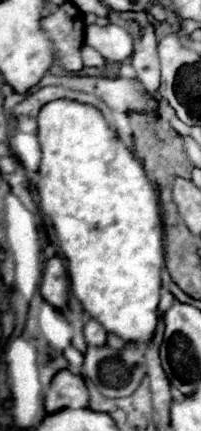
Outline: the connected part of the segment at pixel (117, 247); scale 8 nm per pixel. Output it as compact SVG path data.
M53 100L51 104L45 104L39 112L39 144L41 144L41 152L43 152L43 160L41 160L41 168L39 168L39 206L41 210L51 218L53 228L57 232L57 240L59 240L59 250L61 256L67 260L67 268L69 268L69 278L71 278L71 290L73 296L81 302L83 310L87 310L87 314L91 318L95 318L97 322L101 322L101 326L107 332L117 334L123 342L151 342L157 330L157 322L159 322L159 290L161 290L161 268L163 268L163 224L161 224L161 214L159 214L159 196L153 188L153 184L147 180L145 170L141 166L141 162L113 136L111 128L107 126L105 118L101 116L101 112L89 104L79 104L73 100Z

